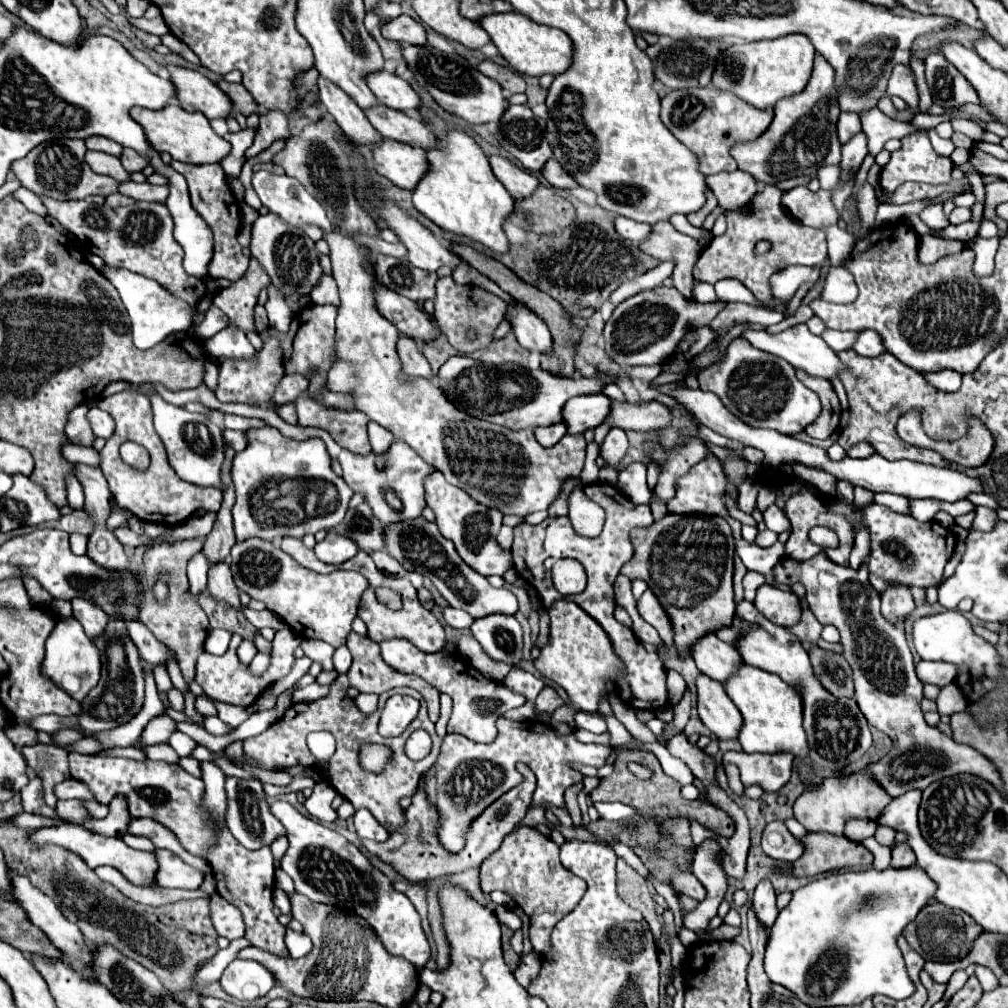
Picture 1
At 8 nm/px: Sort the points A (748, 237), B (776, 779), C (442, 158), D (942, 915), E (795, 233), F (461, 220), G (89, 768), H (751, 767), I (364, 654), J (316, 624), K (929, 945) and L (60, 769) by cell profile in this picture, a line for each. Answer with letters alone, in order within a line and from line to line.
A E
B H
C F
D K
G
I
J
L

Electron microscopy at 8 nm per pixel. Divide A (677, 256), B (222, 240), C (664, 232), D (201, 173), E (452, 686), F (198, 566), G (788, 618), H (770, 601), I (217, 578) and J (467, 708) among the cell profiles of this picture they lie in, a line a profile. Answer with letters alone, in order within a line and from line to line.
A C
B D
E J
F
G H
I

